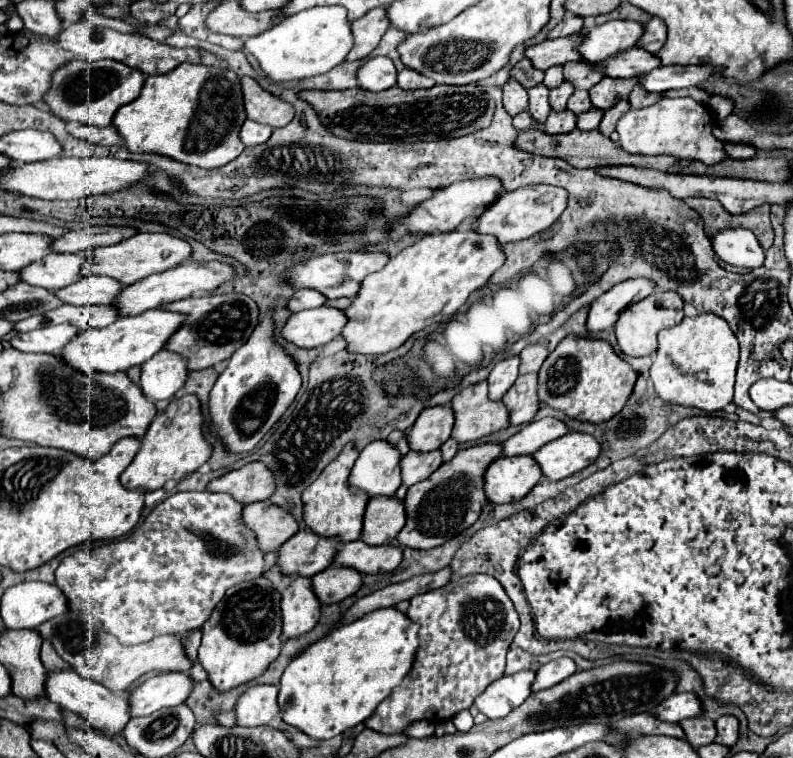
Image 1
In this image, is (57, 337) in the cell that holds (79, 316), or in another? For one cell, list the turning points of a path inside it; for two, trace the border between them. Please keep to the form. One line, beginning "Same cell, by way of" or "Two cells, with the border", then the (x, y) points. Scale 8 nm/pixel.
Two cells, with the border (19, 332), (34, 331), (35, 329), (40, 329), (43, 327), (53, 325), (60, 325), (63, 323), (74, 325), (78, 329), (78, 332)

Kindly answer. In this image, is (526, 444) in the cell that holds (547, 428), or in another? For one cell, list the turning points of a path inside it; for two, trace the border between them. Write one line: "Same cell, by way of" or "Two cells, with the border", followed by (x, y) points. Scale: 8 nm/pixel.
Same cell, by way of (534, 432)

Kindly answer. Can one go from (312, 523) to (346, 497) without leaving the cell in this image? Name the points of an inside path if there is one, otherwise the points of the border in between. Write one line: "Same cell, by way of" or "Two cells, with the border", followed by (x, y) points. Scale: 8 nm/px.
Same cell, by way of (324, 509), (341, 509)

